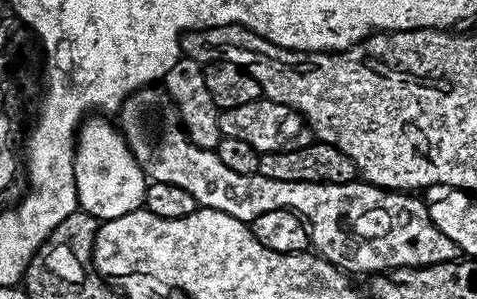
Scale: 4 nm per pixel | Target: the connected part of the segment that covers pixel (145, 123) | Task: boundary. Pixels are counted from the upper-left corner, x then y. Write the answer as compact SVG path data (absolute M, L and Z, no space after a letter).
M151 84L129 93L120 118L121 132L150 182L176 184L176 188L191 194L199 207L219 210L247 224L254 223L256 216L264 216L264 212L293 210L305 221L313 249L343 272L369 276L380 270L453 262L459 257L455 242L448 240L430 219L429 205L413 193L387 192L365 180L324 184L268 180L259 173L232 172L215 151L192 144L178 120L173 100L161 85Z

